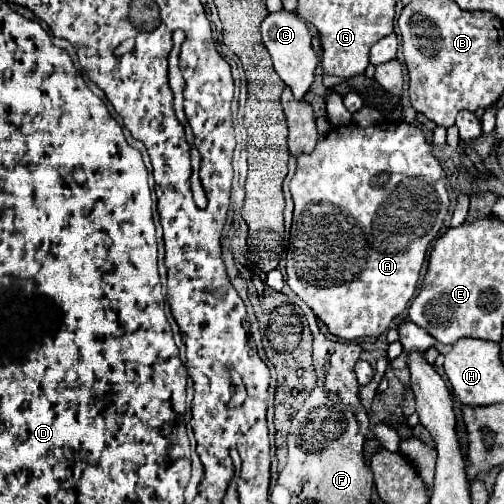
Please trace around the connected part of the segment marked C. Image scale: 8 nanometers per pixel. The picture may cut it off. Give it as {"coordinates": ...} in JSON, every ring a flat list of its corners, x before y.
{"coordinates":[[281,10,277,14,269,14,263,20,261,36,263,36,263,44,265,44,267,52,271,54,275,72,285,82,285,86,291,88,293,96,297,100,303,100,303,96,309,92,309,88,315,80,315,70,319,64,319,56,315,54,315,50,311,46,311,34,309,34,307,24,297,14,289,14,289,12]]}

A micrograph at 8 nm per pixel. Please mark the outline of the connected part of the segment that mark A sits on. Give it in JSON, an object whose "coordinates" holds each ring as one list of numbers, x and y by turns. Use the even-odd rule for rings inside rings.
{"coordinates":[[407,122,377,124,377,128,345,124,319,138,313,154,297,158,297,170,289,182,295,212,285,268,287,284,333,336,343,340,381,336,407,308,417,288,425,252,451,206,445,178,423,130]]}

